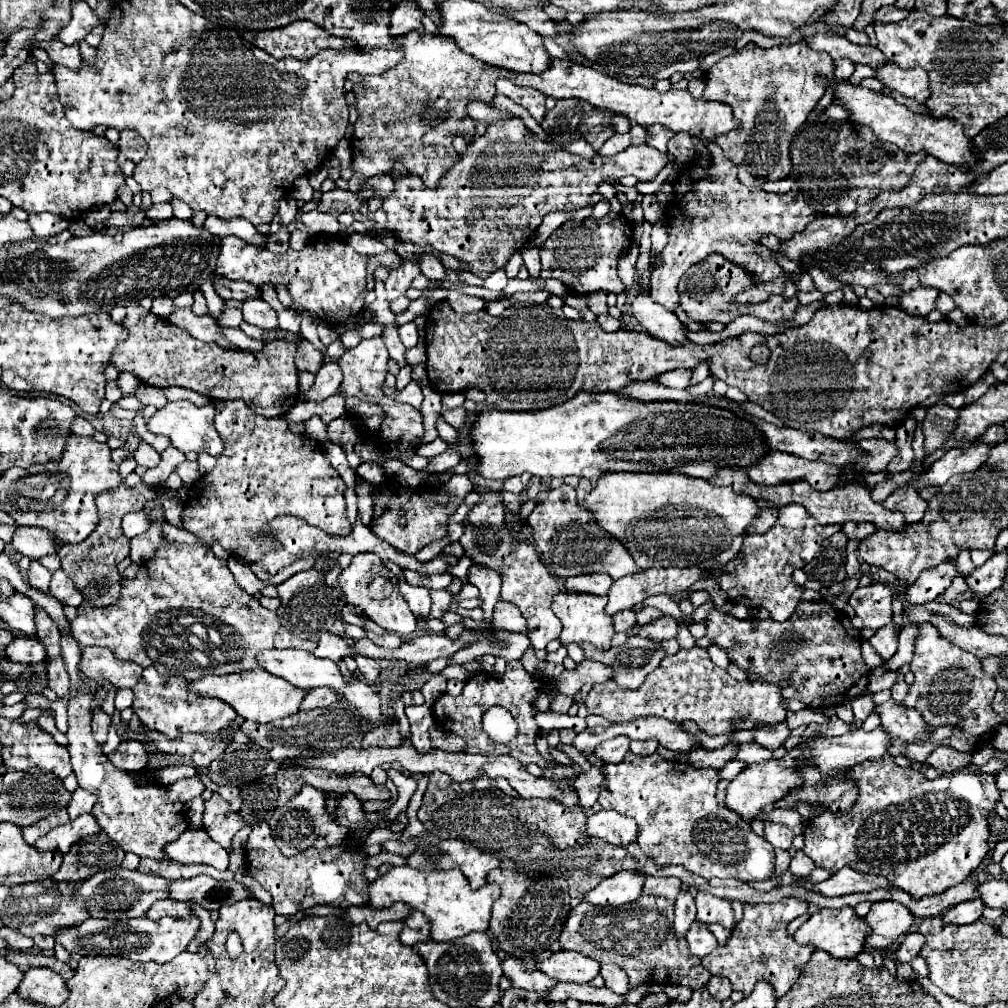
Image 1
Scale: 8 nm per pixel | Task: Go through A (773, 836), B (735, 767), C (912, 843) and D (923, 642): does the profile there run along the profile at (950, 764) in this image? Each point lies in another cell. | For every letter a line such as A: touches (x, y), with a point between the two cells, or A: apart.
A: apart
B: apart
C: touches (953, 772)
D: touches (949, 747)

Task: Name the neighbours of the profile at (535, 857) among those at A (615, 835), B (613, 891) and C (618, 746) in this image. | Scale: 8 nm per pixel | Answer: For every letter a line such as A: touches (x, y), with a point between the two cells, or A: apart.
A: touches (592, 836)
B: touches (608, 877)
C: apart

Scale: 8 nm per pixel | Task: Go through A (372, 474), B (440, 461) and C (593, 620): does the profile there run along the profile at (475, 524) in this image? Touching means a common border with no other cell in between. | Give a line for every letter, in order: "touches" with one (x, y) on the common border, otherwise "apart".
A: apart
B: apart
C: touches (555, 614)

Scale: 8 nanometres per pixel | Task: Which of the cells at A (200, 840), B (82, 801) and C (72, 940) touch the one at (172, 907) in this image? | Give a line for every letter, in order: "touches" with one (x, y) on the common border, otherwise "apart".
A: apart
B: apart
C: touches (167, 915)

